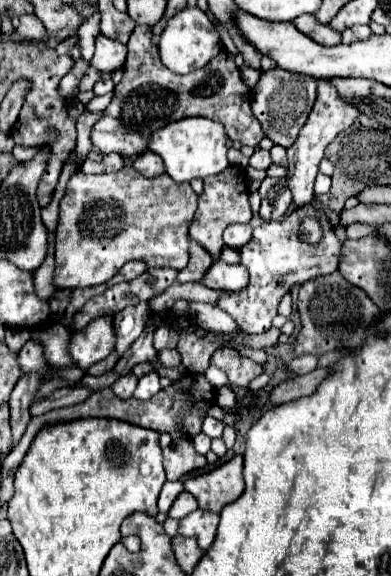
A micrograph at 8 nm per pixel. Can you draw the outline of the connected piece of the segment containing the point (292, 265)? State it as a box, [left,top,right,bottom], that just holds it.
[218,204,342,334]

